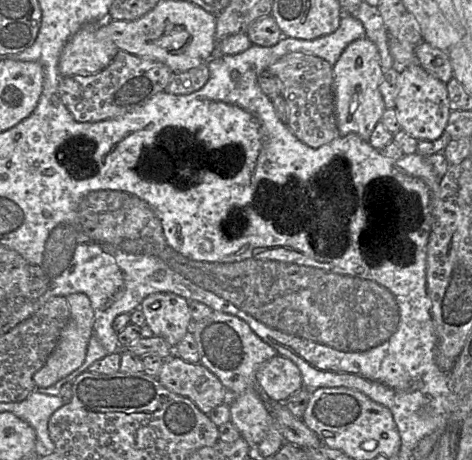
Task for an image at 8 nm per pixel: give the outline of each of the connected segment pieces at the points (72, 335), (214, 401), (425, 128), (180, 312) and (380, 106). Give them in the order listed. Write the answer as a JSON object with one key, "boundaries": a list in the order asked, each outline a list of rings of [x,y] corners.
{"boundaries":[[[[73,293],[65,298],[69,305],[70,317],[61,332],[56,348],[45,365],[33,376],[38,388],[48,388],[79,368],[85,360],[88,343],[93,334],[94,311],[89,298],[83,293]]],[[[176,354],[164,360],[157,379],[169,391],[189,398],[206,415],[223,403],[227,389],[201,363],[188,363]]],[[[418,63],[401,68],[395,108],[401,129],[417,140],[436,140],[444,132],[451,113],[446,83],[437,79]]],[[[169,292],[148,295],[140,309],[154,336],[163,338],[173,348],[189,332],[193,322],[188,301]]],[[[367,37],[350,43],[333,66],[333,90],[336,119],[340,136],[355,133],[369,142],[386,109],[379,86],[384,70],[376,45]]]]}

